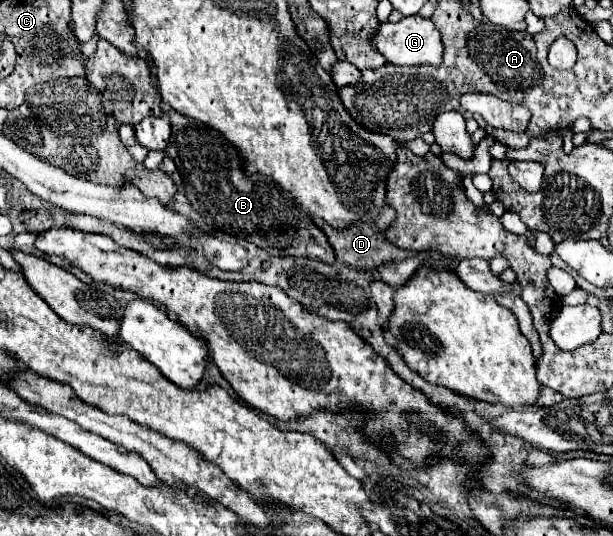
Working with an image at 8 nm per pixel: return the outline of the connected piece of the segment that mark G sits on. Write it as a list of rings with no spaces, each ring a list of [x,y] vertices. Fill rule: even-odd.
[[[408,16],[400,22],[380,22],[378,30],[370,38],[370,44],[390,62],[400,66],[414,66],[414,64],[440,64],[442,62],[442,42],[440,32],[436,30],[432,20],[426,20],[422,16]]]

